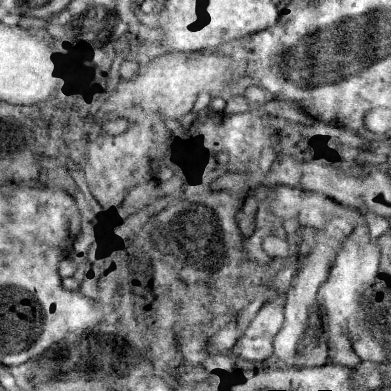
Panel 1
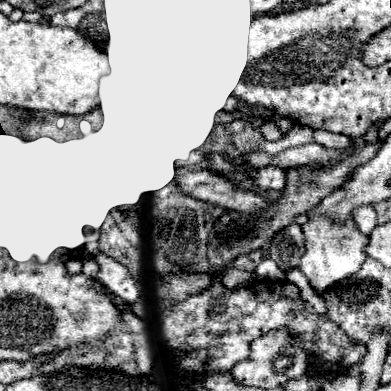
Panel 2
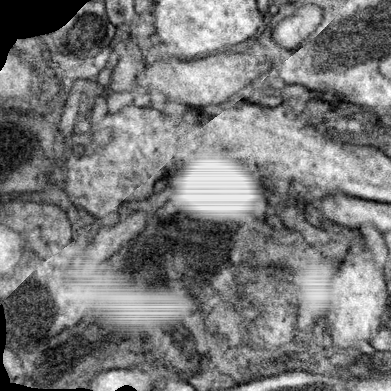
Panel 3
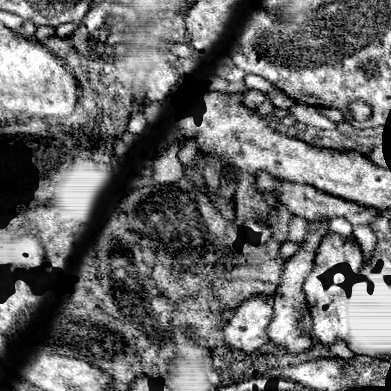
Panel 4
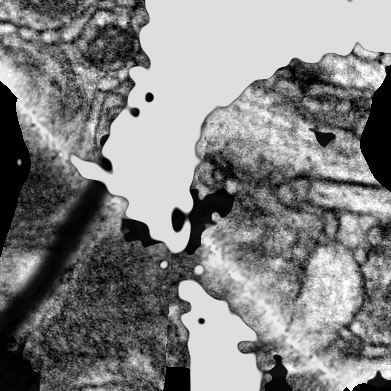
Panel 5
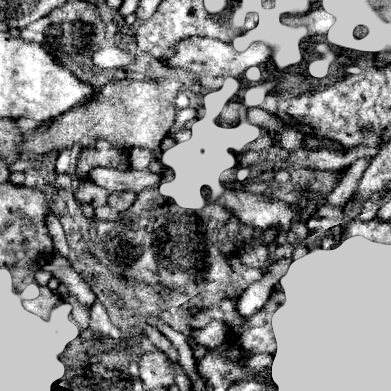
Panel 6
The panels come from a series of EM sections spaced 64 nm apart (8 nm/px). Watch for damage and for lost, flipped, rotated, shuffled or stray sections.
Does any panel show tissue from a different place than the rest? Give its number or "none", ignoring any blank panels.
none

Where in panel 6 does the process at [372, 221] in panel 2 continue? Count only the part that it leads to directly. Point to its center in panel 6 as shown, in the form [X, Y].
[385, 213]

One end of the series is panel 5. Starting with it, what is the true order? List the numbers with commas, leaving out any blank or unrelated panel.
5, 3, 4, 1, 6, 2

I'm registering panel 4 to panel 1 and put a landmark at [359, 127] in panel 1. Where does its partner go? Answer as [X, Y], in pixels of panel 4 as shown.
[343, 115]

